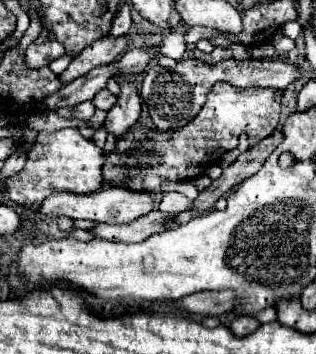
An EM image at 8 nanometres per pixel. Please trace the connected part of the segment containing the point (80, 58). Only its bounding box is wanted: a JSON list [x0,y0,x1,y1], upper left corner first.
[58,37,126,83]

